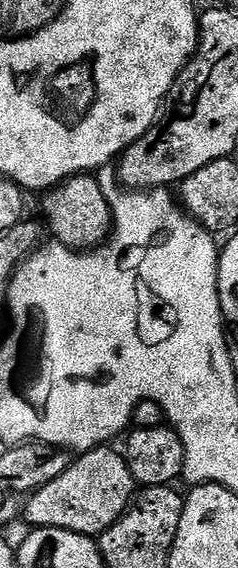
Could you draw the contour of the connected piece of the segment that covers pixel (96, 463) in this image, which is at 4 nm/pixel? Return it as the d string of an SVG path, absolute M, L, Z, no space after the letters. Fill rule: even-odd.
M100 447L80 452L71 465L65 471L61 471L57 479L53 479L53 483L45 483L45 487L41 487L27 498L21 514L22 520L27 520L28 526L31 527L64 529L93 538L98 538L99 534L113 527L113 523L117 523L117 519L121 519L123 512L131 506L131 498L137 492L137 482L129 471L126 456L120 450L118 453L111 448L113 447Z

